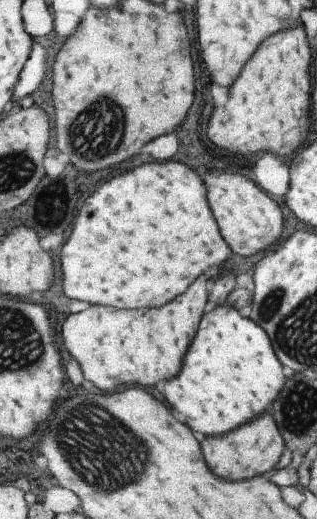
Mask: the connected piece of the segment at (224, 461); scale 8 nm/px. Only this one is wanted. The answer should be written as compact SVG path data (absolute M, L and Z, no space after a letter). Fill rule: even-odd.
M267 411L260 418L241 426L231 434L219 436L219 439L205 439L203 447L205 461L209 463L209 469L215 475L227 481L243 481L253 479L257 475L271 477L274 472L280 470L277 465L285 451L286 441L271 411ZM263 471L267 471L267 475Z

